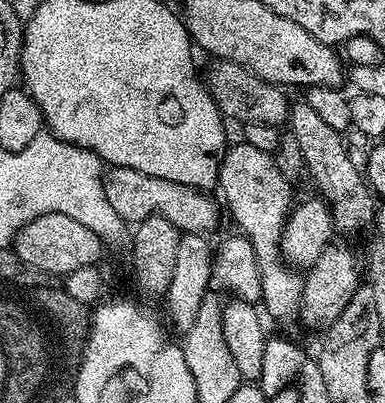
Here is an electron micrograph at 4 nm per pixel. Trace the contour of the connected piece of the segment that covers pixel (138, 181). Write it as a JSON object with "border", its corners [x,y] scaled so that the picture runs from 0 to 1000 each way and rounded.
{"border":[[[288,414],[270,432],[268,457],[273,459],[273,489],[283,489],[283,509],[294,509],[304,538],[314,538],[322,556],[358,558],[390,533],[416,533],[449,548],[449,558],[470,578],[548,578],[548,571],[569,553],[566,509],[545,494],[551,486],[540,476],[514,474],[506,464],[460,459],[460,449],[429,449],[418,439],[387,439],[387,429],[356,429],[356,419],[332,414]]]}

